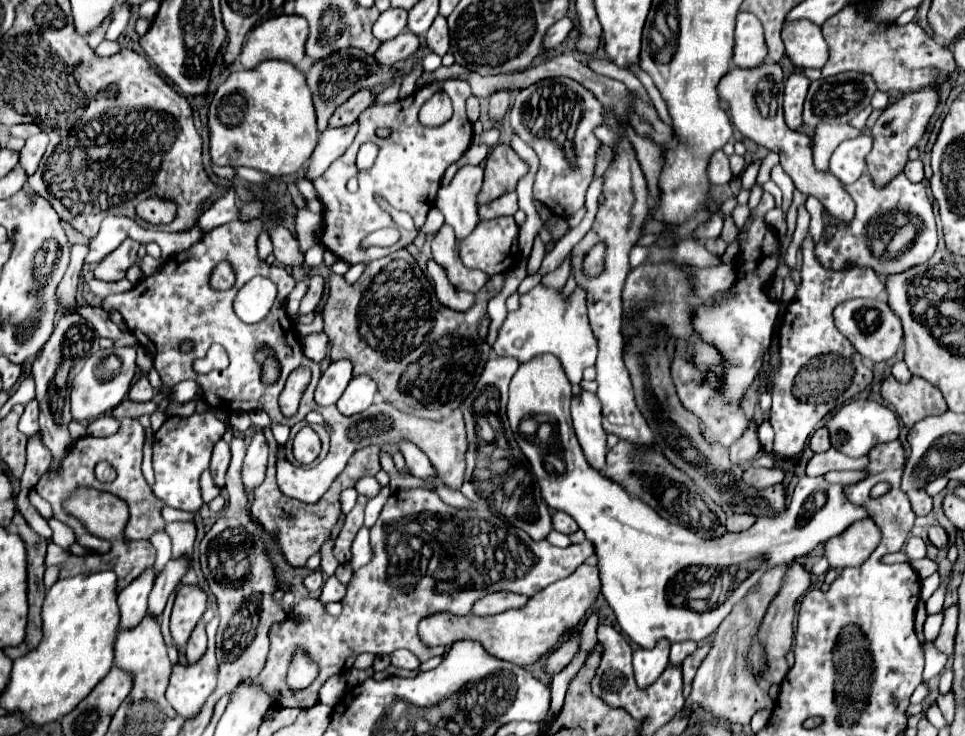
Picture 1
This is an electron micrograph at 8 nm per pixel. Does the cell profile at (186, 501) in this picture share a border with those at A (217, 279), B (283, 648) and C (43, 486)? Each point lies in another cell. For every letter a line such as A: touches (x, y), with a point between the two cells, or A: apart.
A: apart
B: apart
C: touches (156, 496)

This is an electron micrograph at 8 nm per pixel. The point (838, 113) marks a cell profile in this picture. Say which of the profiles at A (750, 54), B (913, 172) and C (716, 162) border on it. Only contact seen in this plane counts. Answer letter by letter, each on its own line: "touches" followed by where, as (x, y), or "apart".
A: apart
B: apart
C: apart

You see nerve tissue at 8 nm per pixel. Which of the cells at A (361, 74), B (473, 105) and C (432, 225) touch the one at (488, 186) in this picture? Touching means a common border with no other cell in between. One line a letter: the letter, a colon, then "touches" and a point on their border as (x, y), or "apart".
A: apart
B: apart
C: apart

